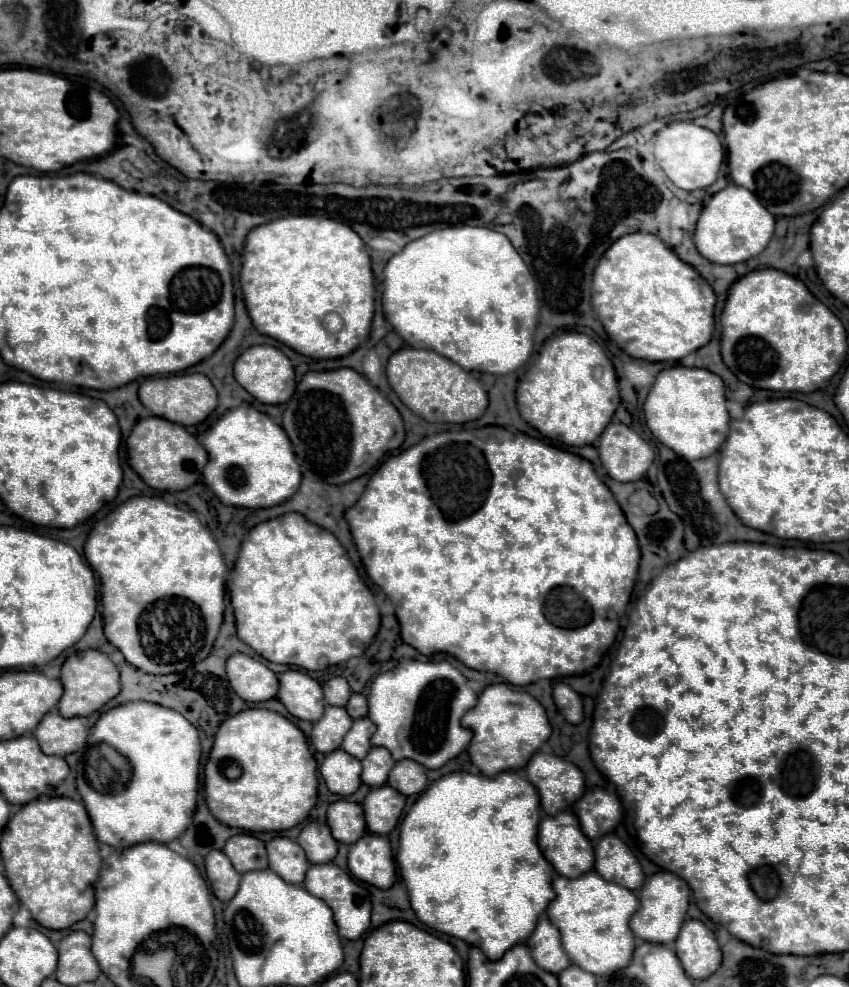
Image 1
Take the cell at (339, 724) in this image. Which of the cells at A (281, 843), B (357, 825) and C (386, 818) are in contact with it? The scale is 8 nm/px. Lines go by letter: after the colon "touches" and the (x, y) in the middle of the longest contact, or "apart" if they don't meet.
A: apart
B: apart
C: apart

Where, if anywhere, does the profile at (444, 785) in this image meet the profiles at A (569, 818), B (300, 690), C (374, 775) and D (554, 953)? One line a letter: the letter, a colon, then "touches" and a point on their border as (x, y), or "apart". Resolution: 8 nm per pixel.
A: touches (540, 848)
B: apart
C: apart
D: touches (533, 929)

